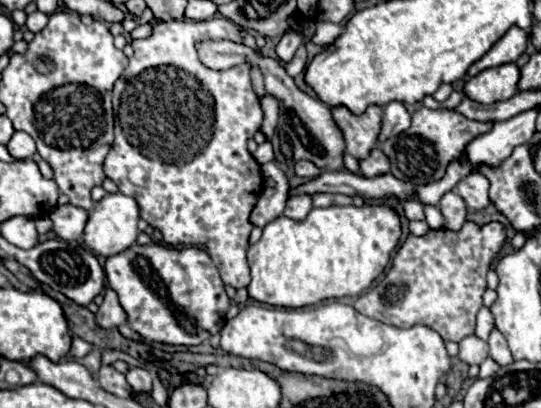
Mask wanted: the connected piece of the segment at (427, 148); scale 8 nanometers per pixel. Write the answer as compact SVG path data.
M418 109L412 115L412 125L408 131L400 133L398 137L386 139L380 149L386 153L390 161L390 173L402 181L424 185L428 181L438 181L444 175L446 165L460 157L464 151L464 145L472 141L476 135L488 133L492 129L490 121L472 121L458 111L432 111L432 109Z

